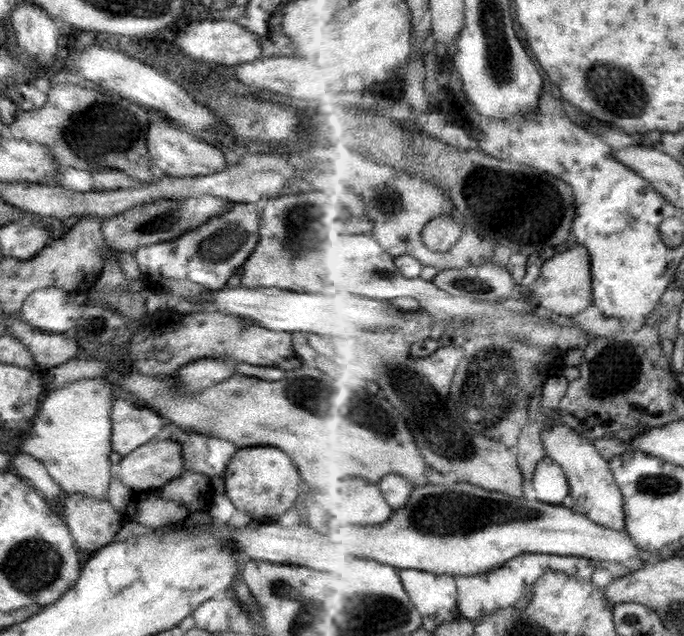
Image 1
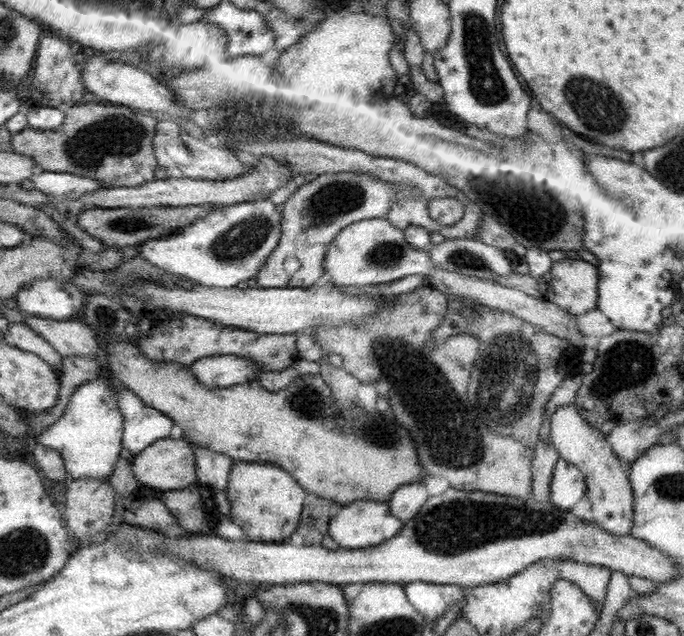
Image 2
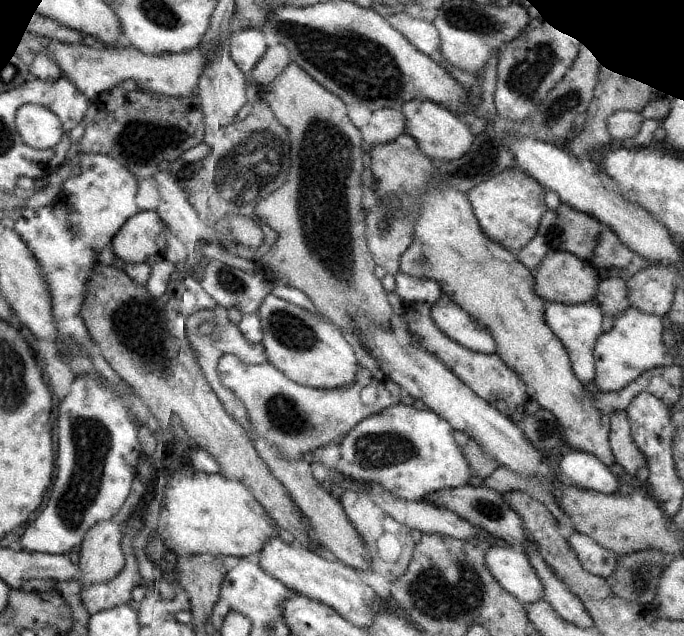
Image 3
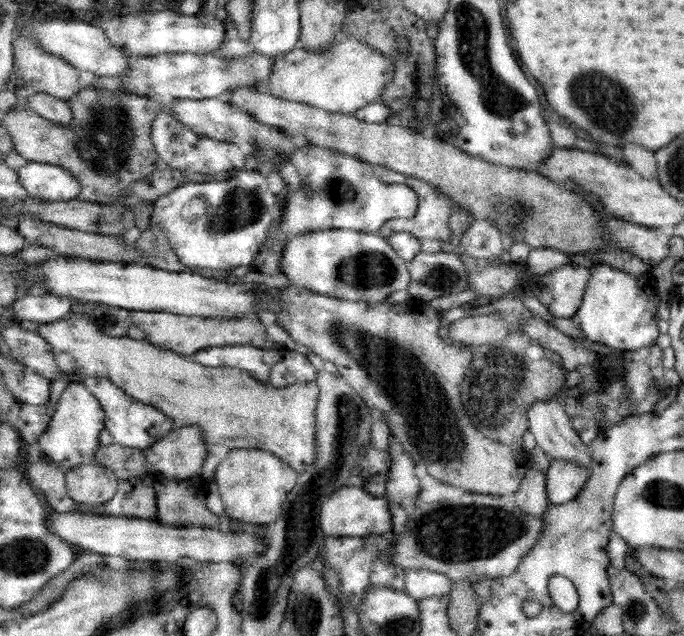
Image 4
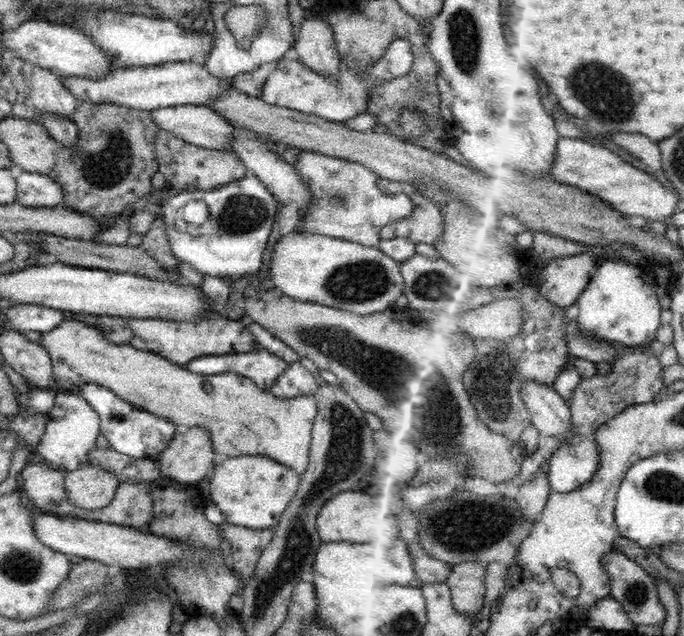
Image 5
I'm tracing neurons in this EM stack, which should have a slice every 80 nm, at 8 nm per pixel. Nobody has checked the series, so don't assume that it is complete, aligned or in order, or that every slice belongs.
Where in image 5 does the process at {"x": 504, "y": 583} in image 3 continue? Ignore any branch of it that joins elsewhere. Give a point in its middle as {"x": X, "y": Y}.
{"x": 35, "y": 191}

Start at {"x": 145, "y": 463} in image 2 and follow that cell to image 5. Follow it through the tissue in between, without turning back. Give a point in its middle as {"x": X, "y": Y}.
{"x": 191, "y": 457}

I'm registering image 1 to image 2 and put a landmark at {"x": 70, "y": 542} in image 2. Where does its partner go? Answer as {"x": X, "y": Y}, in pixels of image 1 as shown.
{"x": 83, "y": 551}

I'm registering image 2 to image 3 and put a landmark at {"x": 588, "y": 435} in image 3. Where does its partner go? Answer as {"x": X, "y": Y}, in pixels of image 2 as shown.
{"x": 71, "y": 337}

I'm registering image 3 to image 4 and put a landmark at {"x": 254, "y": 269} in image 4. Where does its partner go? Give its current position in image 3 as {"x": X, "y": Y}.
{"x": 392, "y": 393}

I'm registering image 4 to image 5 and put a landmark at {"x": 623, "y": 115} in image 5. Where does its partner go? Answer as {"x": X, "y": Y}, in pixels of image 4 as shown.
{"x": 621, "y": 124}

